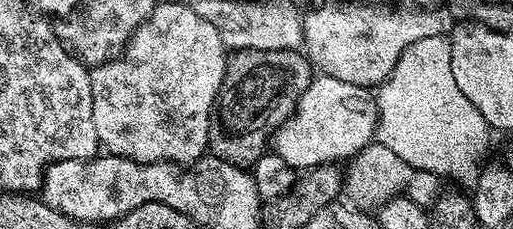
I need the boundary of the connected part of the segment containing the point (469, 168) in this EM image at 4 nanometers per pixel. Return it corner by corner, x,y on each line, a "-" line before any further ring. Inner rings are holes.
445,35
423,37
423,41
415,41
415,45
407,45
403,49
403,57
395,65
395,69
380,84
375,95
377,104
376,142
391,149
396,156
407,161
417,170
427,170
440,177
454,175
457,179
472,180
478,174
481,158
489,151
489,135
491,128
467,97
463,97
463,89
455,85
455,73
451,73
451,45

